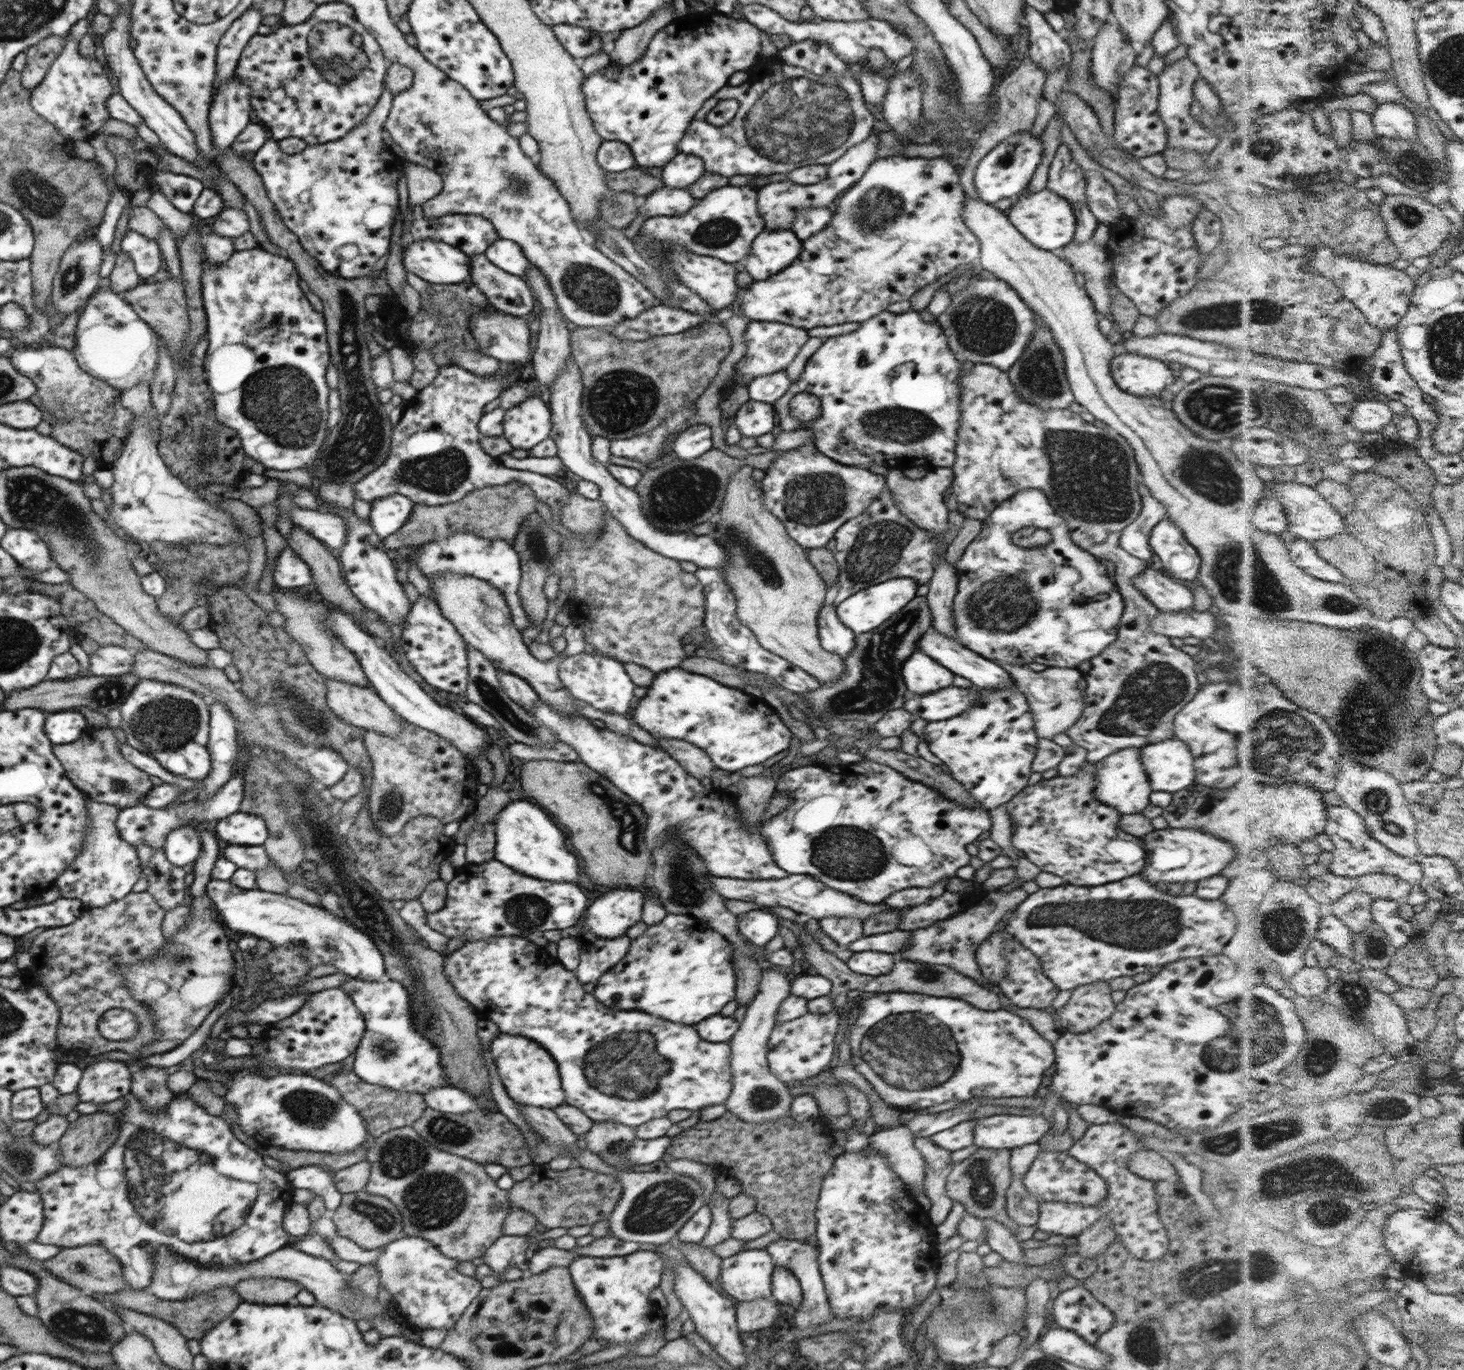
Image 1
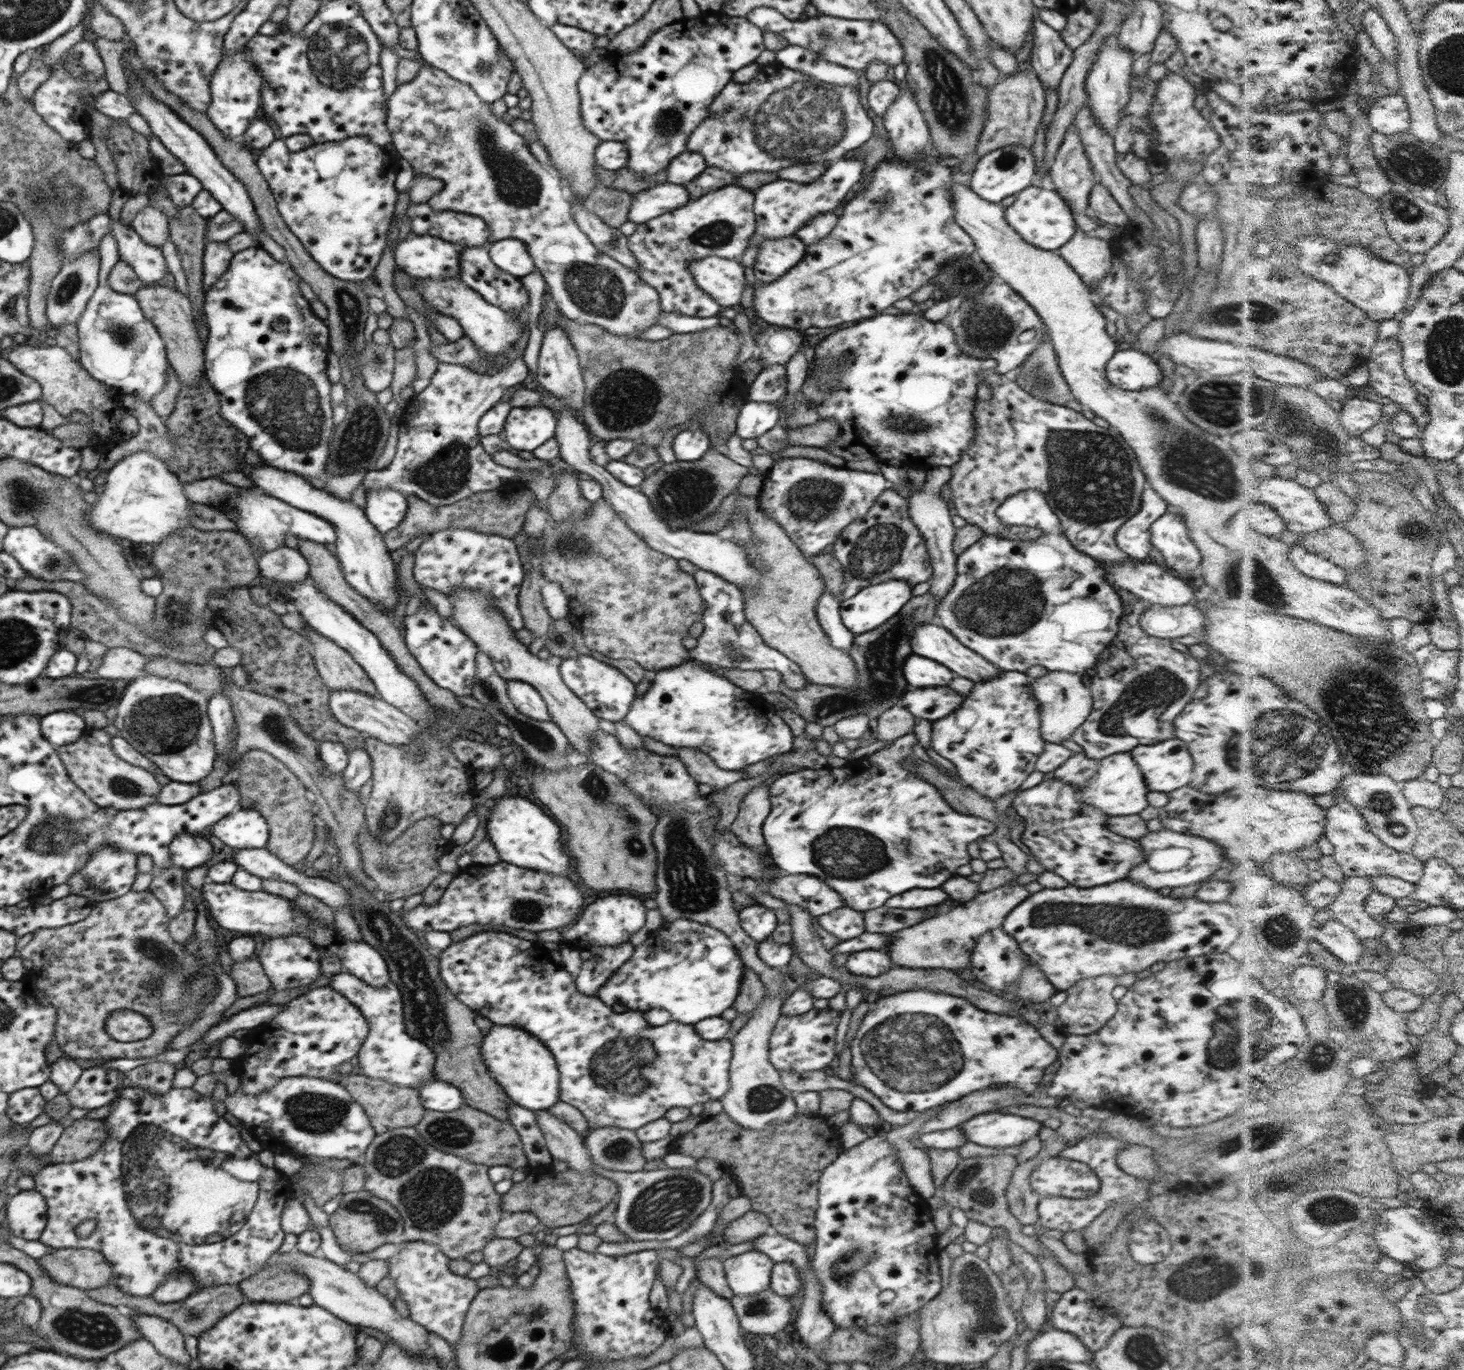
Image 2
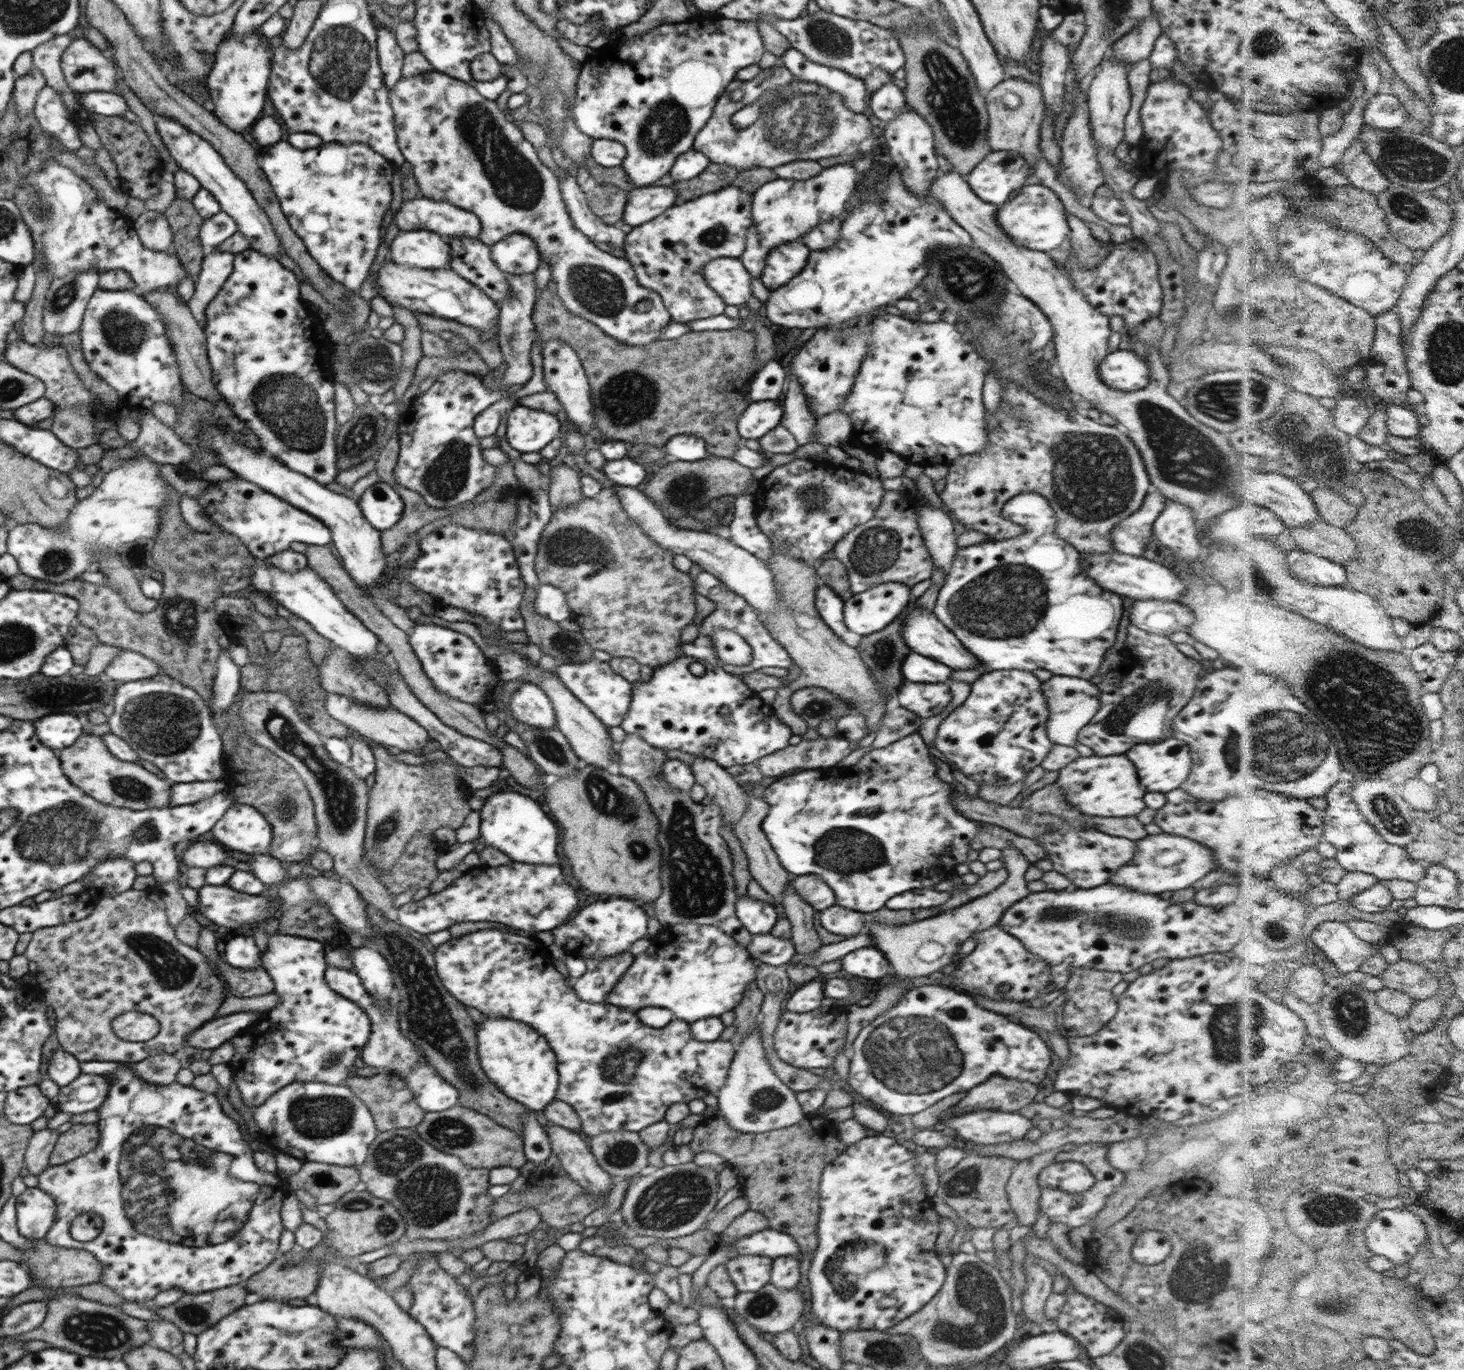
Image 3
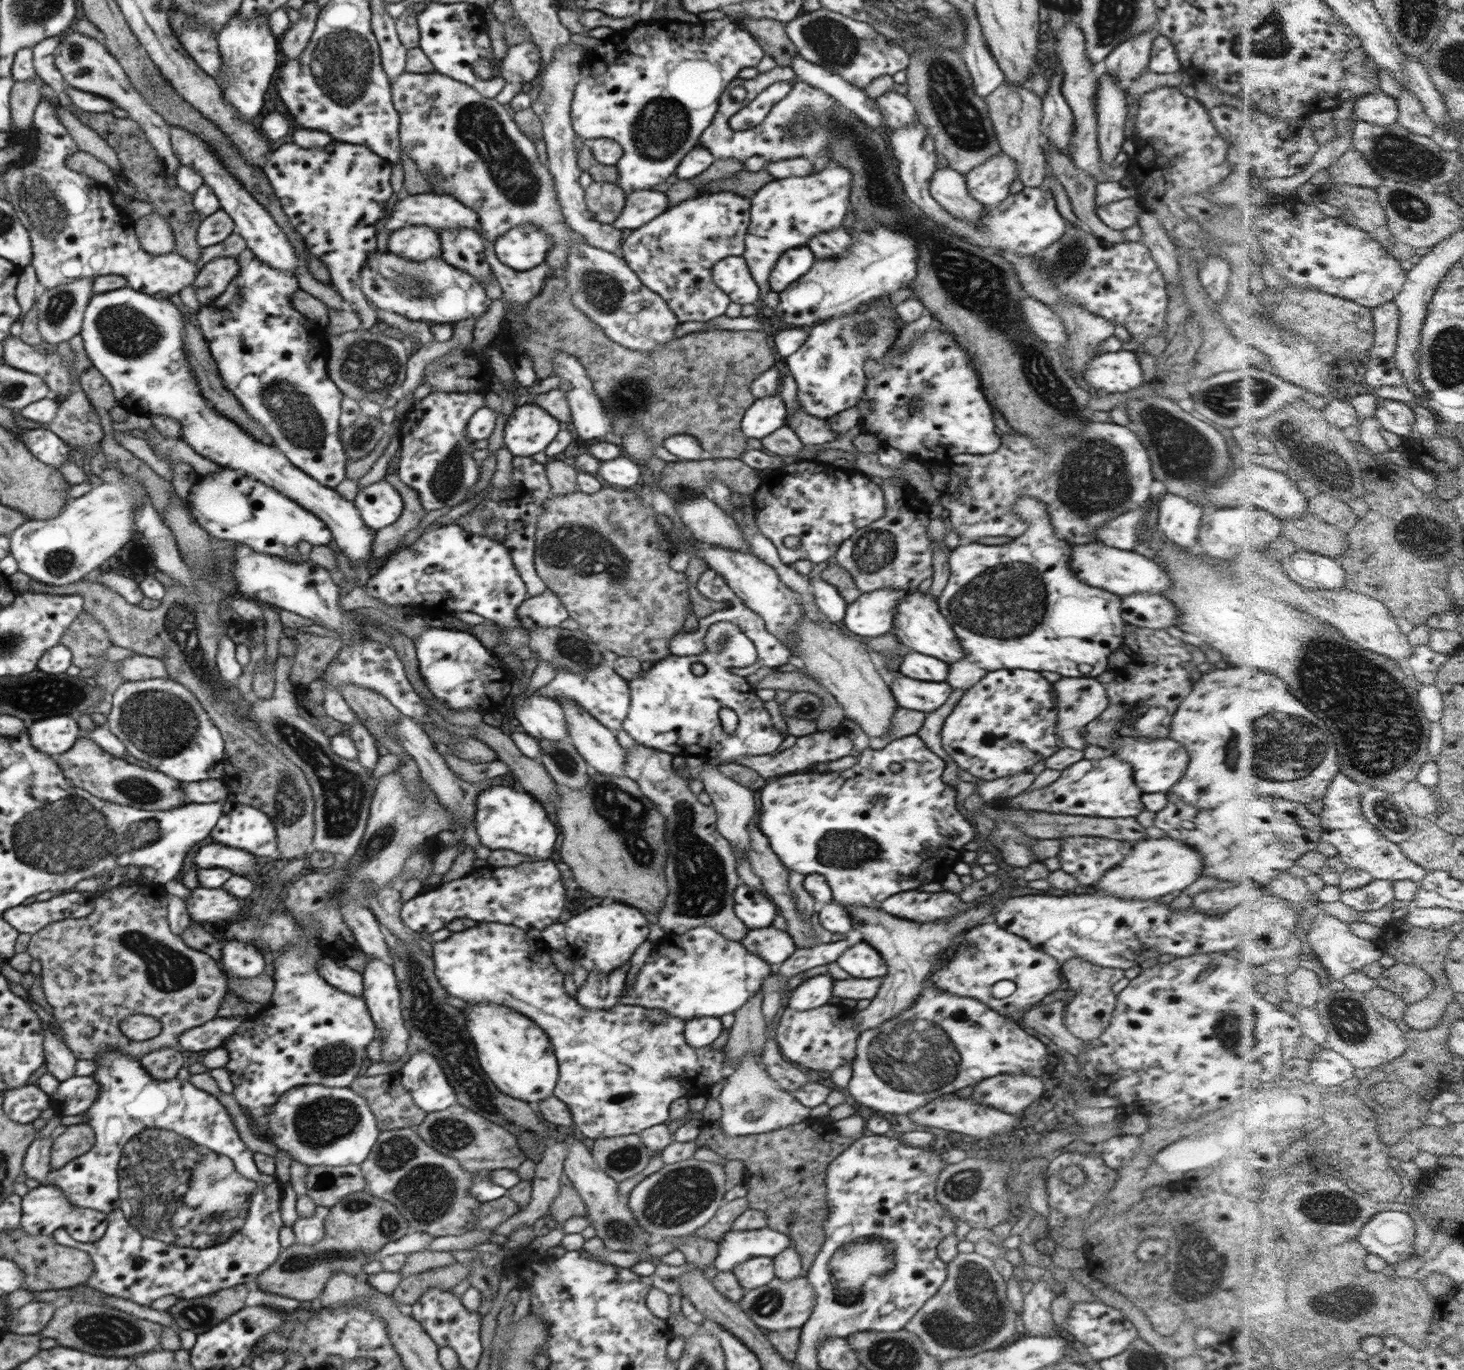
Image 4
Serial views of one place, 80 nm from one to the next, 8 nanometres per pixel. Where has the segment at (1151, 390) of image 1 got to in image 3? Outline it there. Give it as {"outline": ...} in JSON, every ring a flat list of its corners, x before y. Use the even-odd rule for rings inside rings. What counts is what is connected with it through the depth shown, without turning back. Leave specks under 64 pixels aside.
{"outline":[[1133,350,1111,351,1099,364,1100,378,1122,392,1143,389,1151,381,1151,370,1146,360]]}

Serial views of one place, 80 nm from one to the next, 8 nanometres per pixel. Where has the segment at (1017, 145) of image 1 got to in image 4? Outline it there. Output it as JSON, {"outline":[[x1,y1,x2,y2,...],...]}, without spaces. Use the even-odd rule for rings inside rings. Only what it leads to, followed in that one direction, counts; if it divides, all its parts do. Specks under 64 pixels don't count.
{"outline":[[1002,153,976,166,965,175,965,179,971,197,990,209,1008,198,1010,185,1018,175,1016,162]]}

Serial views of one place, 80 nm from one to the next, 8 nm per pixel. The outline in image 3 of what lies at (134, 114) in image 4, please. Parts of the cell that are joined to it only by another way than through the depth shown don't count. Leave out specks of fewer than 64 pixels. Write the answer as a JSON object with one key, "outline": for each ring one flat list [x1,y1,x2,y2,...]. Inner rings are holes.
{"outline":[[74,38,60,58,66,82,78,93,112,92,122,96,117,85,122,74,115,65,108,55,84,38]]}

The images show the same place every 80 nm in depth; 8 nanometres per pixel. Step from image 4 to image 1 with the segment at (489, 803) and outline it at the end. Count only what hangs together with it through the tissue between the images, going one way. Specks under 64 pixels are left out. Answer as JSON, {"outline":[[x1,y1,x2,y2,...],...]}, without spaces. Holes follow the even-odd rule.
{"outline":[[532,800,510,801,494,821,494,859,526,876,550,882,574,882,578,878,578,860,566,848,566,836,560,830,562,827,556,824,558,823]]}

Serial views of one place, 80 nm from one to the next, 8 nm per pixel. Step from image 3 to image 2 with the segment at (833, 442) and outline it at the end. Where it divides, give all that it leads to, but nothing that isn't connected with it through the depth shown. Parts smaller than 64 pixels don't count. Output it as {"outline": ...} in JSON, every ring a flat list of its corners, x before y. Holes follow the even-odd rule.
{"outline":[[825,418,816,424,797,429,787,429,787,439,791,446,823,447,841,434,840,425,833,418]]}

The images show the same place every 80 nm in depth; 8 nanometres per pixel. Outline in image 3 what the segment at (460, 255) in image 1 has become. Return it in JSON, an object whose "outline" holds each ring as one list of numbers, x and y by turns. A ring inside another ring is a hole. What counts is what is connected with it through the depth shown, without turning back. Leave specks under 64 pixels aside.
{"outline":[[404,230,392,241,390,259,410,268,440,270,449,268,451,248,445,238,429,230]]}

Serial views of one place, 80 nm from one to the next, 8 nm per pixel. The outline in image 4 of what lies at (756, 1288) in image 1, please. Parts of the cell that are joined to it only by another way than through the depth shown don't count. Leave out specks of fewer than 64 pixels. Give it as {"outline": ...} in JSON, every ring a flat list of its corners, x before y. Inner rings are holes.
{"outline":[[768,1256,754,1257,742,1264,736,1264,732,1271,746,1291,760,1288,775,1278,774,1260]]}

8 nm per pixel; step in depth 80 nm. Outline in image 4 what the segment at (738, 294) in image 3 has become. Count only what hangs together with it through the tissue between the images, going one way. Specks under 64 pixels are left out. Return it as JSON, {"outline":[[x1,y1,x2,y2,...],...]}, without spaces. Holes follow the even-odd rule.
{"outline":[[728,256,712,266,712,280,738,305,757,304,761,290,743,256]]}

